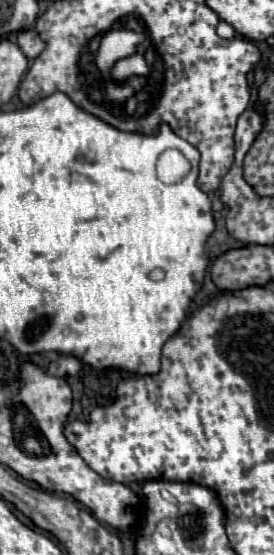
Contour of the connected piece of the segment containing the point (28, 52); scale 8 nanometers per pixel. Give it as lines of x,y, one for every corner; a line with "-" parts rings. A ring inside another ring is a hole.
20,31
18,33
18,47
22,49
22,53
30,59
30,61
34,61
36,57
38,57
38,53
42,53
42,49
44,49
44,41
38,37
38,33
36,31

